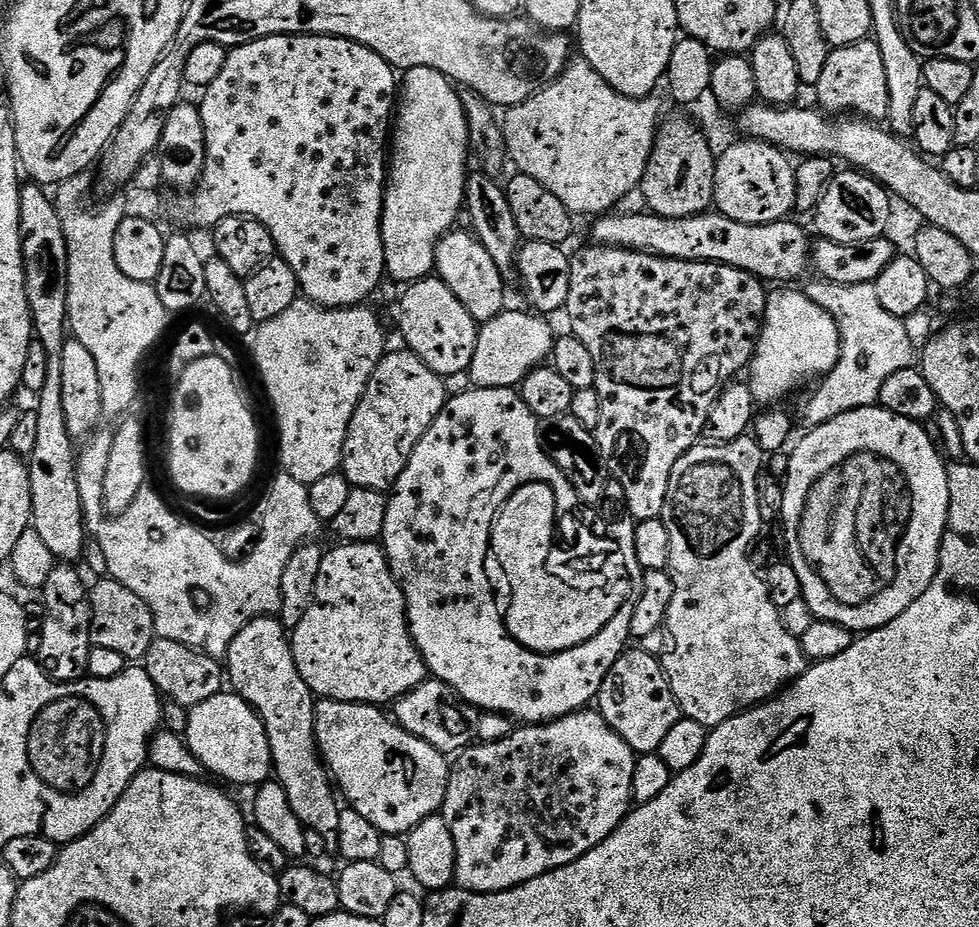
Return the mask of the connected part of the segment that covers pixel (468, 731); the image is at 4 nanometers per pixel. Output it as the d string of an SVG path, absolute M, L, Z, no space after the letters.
M424 680L403 698L395 701L395 708L394 719L397 724L402 725L410 734L422 738L422 742L430 742L430 746L442 753L459 754L477 739L476 731L482 715L481 709L461 700L453 688L441 680Z

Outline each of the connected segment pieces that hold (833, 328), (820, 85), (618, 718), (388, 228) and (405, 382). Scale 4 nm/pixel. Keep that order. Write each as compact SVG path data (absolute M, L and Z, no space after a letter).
M792 286L781 288L781 292L769 291L764 325L750 365L752 377L746 380L760 406L779 405L776 403L802 387L808 376L823 378L831 374L840 357L840 331L832 315L813 302L807 291L795 292Z
M869 38L854 42L854 46L842 46L829 51L822 78L814 85L815 103L828 114L855 114L869 122L888 119L890 93L886 91L886 69L882 63L882 50Z
M640 646L624 651L610 674L606 674L598 697L598 711L637 754L659 753L666 734L682 719L680 704L664 672L661 657L644 652Z
M426 66L407 69L402 76L402 87L398 92L398 111L394 116L394 127L390 132L390 163L386 168L386 187L384 189L384 209L380 215L380 229L382 230L382 246L384 247L384 271L389 277L401 280L401 285L407 286L417 280L422 280L433 275L436 266L436 247L440 245L443 236L456 228L455 219L460 208L465 207L464 191L470 175L470 149L468 146L468 123L466 110L462 110L460 92L457 85L453 84L447 76L438 70L430 70Z
M389 351L378 362L366 394L354 410L344 443L342 471L353 488L387 493L406 470L418 442L444 409L444 381L413 352Z

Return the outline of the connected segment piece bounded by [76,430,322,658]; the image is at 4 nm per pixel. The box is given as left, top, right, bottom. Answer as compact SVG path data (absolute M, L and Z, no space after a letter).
M99 432L83 445L85 448L79 449L76 473L84 503L84 523L90 526L91 535L96 535L96 544L108 563L107 575L134 590L150 606L159 639L182 642L208 656L227 657L234 638L251 620L279 613L282 576L290 558L322 528L310 506L308 485L285 471L274 477L262 504L267 519L263 543L248 563L228 564L198 534L195 523L183 524L174 513L164 509L162 501L149 494L141 494L121 516L111 517L105 512L102 481L106 478L112 432Z

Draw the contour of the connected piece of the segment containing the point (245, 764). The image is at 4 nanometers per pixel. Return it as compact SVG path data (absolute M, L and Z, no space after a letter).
M235 691L219 692L214 698L206 698L206 702L191 708L188 713L186 743L194 755L202 761L209 773L213 772L214 775L221 776L222 779L229 780L232 784L259 786L269 783L270 777L273 775L272 751L264 723L260 721L260 715L256 709L251 708L242 697L236 695Z

